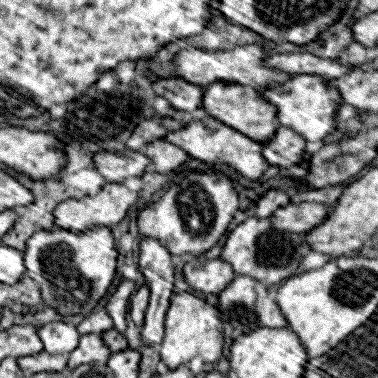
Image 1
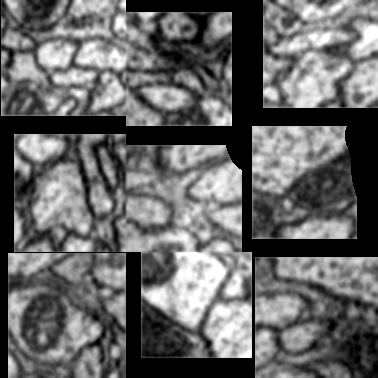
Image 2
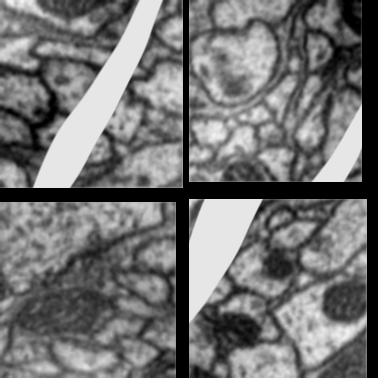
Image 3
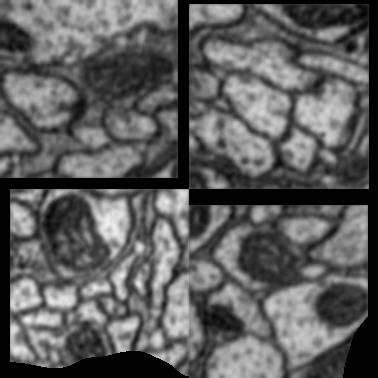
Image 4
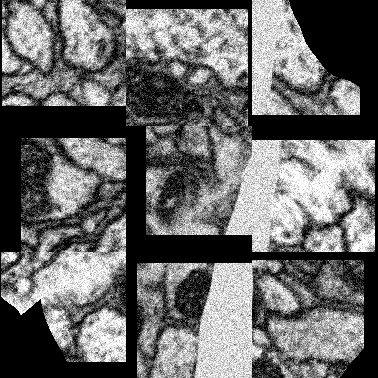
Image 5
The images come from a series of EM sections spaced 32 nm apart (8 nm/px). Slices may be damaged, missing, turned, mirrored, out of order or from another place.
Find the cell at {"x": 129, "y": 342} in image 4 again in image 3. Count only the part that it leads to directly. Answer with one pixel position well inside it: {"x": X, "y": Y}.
{"x": 277, "y": 158}

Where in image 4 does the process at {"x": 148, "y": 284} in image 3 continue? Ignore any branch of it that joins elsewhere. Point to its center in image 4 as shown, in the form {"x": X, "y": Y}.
{"x": 204, "y": 87}

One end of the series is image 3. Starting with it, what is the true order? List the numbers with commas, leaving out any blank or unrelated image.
3, 2, 1, 5, 4

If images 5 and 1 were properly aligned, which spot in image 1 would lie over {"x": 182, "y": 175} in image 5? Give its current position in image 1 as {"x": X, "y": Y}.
{"x": 184, "y": 192}

